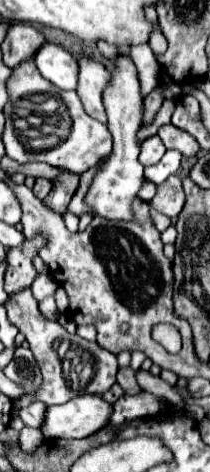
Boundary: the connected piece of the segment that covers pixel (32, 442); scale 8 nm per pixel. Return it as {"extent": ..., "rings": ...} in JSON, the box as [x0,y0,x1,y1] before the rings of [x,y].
{"extent":[19,427,43,455],"rings":[[[23,427],[19,431],[19,449],[27,455],[31,455],[39,445],[43,443],[43,433],[39,429],[29,429],[29,427]]]}

